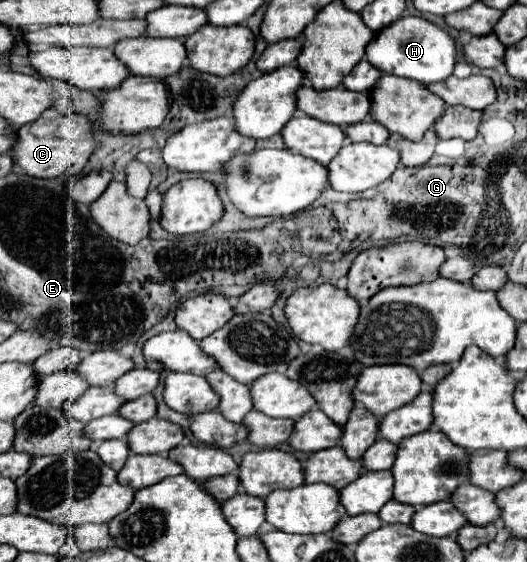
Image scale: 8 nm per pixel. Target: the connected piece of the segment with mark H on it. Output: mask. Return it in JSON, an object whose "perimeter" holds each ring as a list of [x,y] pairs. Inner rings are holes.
{"perimeter":[[[405,16],[393,22],[391,26],[383,28],[375,34],[375,38],[367,44],[365,50],[367,62],[373,64],[383,74],[395,74],[399,78],[417,80],[421,84],[433,84],[441,82],[447,76],[451,76],[455,66],[455,40],[435,24],[427,22],[421,16]]]}

